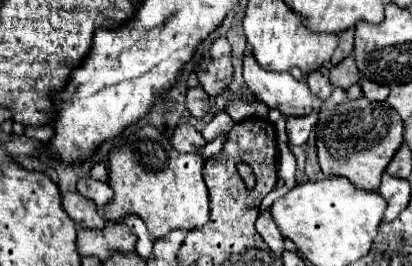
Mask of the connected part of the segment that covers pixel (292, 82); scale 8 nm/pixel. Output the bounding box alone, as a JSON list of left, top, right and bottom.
[244,53,322,117]

